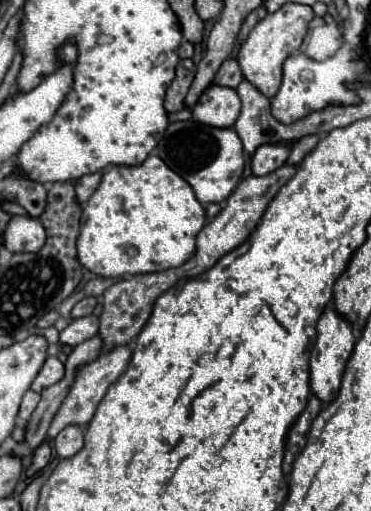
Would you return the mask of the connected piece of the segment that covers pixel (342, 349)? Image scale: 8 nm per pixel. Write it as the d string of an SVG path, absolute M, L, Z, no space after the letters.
M327 308L319 318L317 334L319 336L317 336L315 348L311 350L311 392L323 404L331 404L331 400L335 400L335 396L339 394L339 384L347 366L347 360L351 358L355 348L355 336L353 336L351 324L331 308Z

